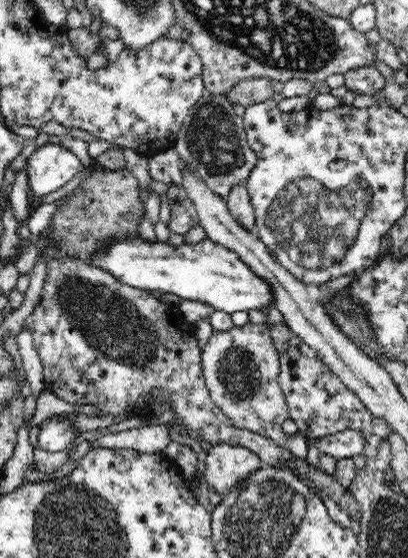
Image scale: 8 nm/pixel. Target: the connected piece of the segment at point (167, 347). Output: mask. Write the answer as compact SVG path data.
M65 256L61 260L57 257L55 260L48 260L46 268L48 274L43 283L41 298L23 326L23 330L33 334L33 344L43 367L44 389L68 404L91 404L99 406L101 414L105 416L117 416L123 414L127 408L137 414L139 408L133 410L133 406L141 400L141 396L149 394L151 390L157 392L159 388L155 398L171 400L171 410L179 414L179 418L188 428L195 430L203 441L206 440L211 445L219 444L220 441L242 445L243 448L251 449L264 466L277 466L280 462L294 464L302 477L310 480L311 487L325 492L347 512L351 520L360 521L359 503L333 475L326 473L321 466L313 466L305 458L295 458L292 452L270 438L231 426L227 416L219 414L210 398L204 376L201 376L198 338L193 336L193 332L196 332L195 326L186 321L179 308L175 308L166 298L157 300L145 290L122 284L108 271L84 264L83 260L75 260L71 256Z

